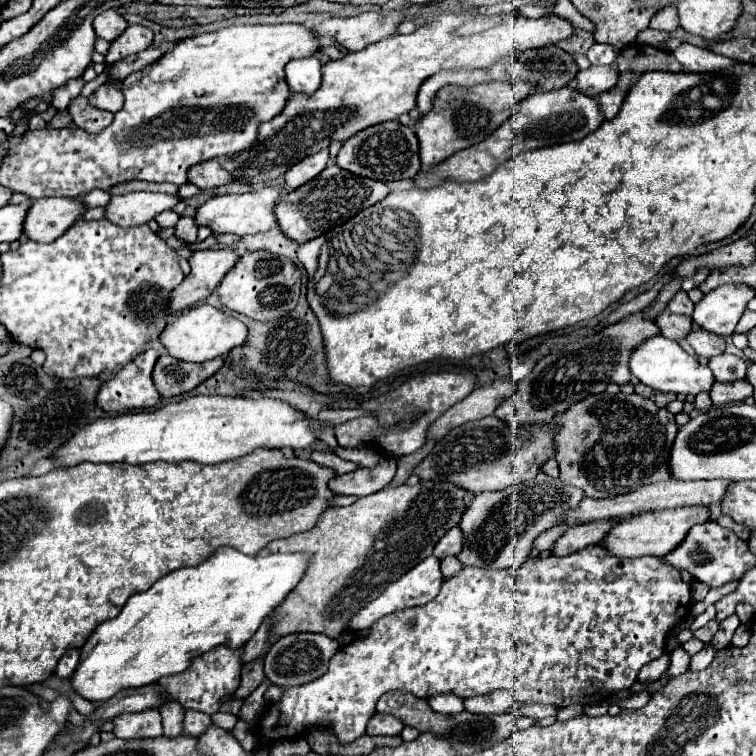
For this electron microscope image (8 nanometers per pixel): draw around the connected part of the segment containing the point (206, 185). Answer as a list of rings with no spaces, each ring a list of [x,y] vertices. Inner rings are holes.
[[[208,159],[206,163],[196,163],[188,169],[188,181],[198,189],[214,189],[230,183],[230,175],[220,167],[218,159]]]

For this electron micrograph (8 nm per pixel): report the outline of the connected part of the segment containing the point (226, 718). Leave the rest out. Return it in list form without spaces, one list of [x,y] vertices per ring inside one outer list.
[[[218,711],[218,713],[214,713],[214,715],[212,715],[212,721],[214,721],[214,725],[216,725],[216,727],[232,729],[232,727],[236,725],[236,721],[238,721],[238,719],[236,719],[234,715],[230,715],[230,713],[220,713],[220,711]]]

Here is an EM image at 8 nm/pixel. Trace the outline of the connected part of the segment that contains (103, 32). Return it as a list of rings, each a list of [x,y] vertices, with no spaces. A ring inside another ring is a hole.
[[[108,9],[104,13],[100,13],[96,19],[94,19],[94,31],[100,39],[106,39],[106,41],[114,41],[118,35],[122,35],[122,31],[128,27],[126,19],[114,11],[114,9]]]

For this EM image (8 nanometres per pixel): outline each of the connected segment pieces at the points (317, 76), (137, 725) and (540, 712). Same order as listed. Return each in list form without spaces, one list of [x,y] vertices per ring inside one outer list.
[[[318,57],[294,59],[286,65],[286,83],[292,93],[314,93],[322,83],[322,65]]]
[[[156,709],[142,713],[122,713],[114,723],[114,735],[120,739],[142,739],[142,737],[160,737],[162,721]]]
[[[522,703],[520,705],[520,713],[528,715],[528,717],[536,717],[536,719],[544,719],[548,715],[556,715],[558,707],[552,705],[540,705],[540,703]]]

